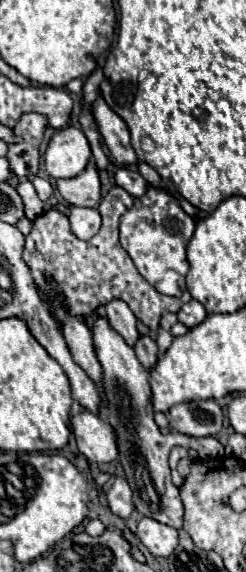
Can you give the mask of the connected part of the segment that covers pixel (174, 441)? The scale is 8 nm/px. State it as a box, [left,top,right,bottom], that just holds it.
[93,316,225,528]

